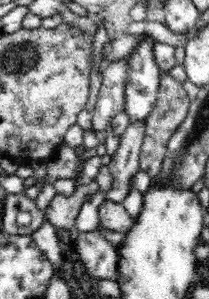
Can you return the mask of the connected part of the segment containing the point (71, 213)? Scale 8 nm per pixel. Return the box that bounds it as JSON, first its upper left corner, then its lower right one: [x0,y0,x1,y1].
[44,180,98,230]

